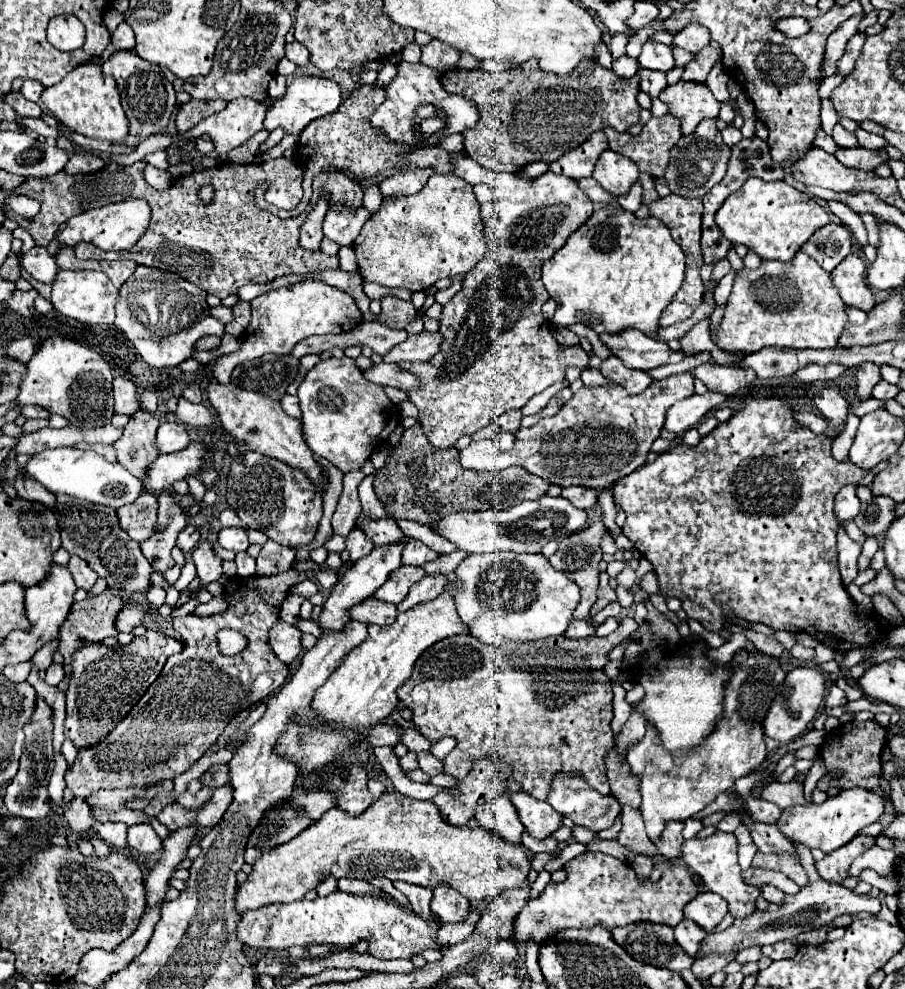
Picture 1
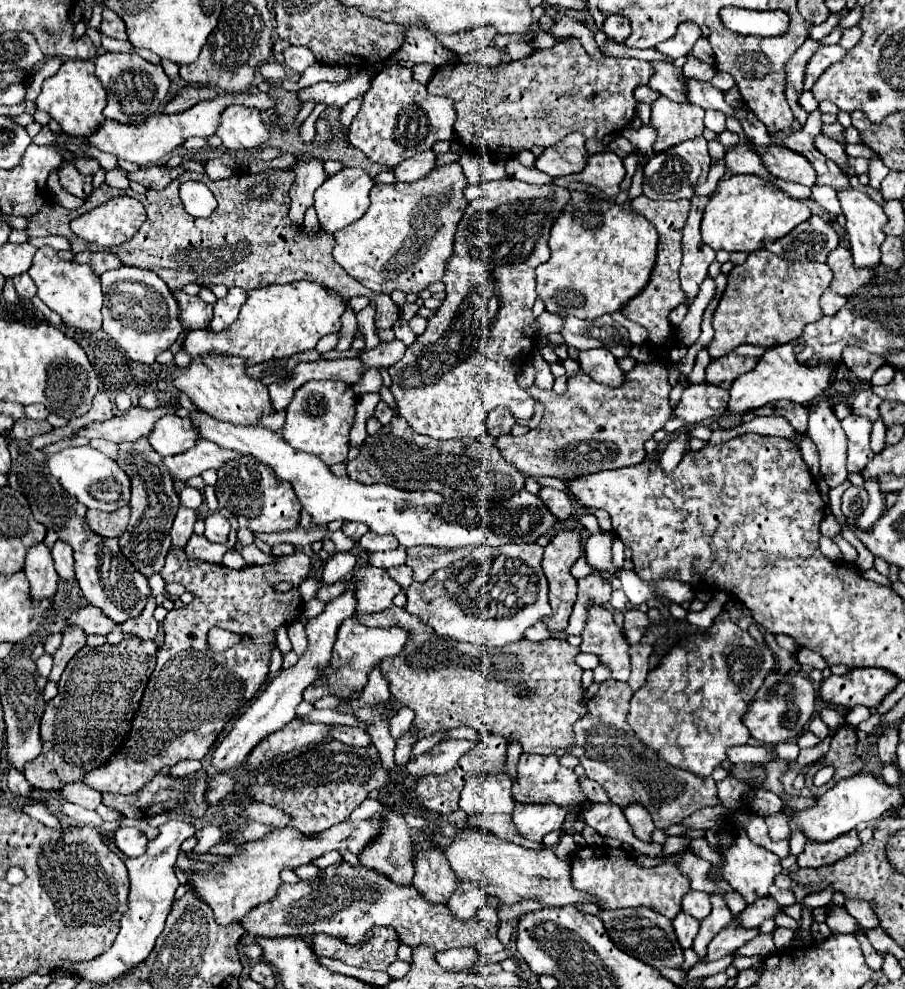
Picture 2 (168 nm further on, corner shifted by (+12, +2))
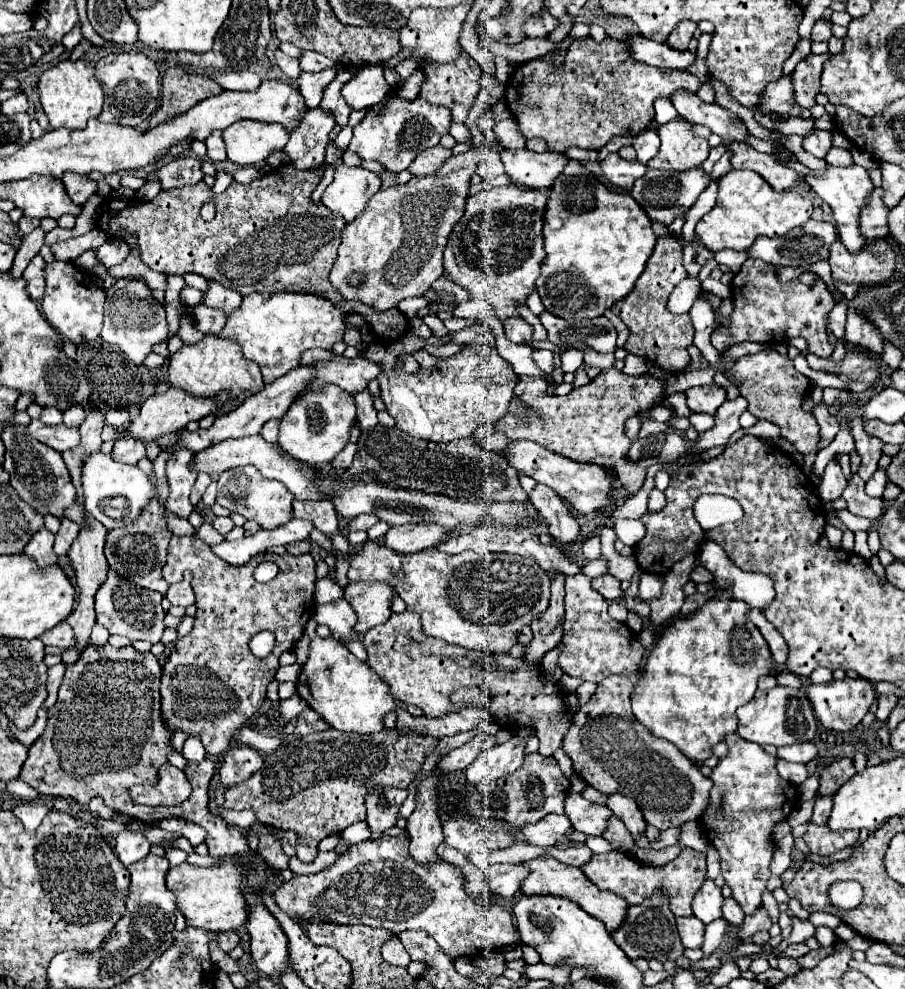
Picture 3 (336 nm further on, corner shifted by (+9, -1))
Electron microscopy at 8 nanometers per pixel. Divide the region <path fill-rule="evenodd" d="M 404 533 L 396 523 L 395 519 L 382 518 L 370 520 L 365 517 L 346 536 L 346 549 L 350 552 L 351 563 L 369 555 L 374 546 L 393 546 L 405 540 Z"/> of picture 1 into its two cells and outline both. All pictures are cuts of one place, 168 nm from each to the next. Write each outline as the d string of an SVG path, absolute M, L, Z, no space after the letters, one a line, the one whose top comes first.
M365 517L358 526L377 547L398 545L406 539L395 519L392 518L370 520Z
M359 526L352 529L345 538L346 549L350 552L351 563L358 562L360 559L372 552L375 544L367 537L365 531L359 529Z

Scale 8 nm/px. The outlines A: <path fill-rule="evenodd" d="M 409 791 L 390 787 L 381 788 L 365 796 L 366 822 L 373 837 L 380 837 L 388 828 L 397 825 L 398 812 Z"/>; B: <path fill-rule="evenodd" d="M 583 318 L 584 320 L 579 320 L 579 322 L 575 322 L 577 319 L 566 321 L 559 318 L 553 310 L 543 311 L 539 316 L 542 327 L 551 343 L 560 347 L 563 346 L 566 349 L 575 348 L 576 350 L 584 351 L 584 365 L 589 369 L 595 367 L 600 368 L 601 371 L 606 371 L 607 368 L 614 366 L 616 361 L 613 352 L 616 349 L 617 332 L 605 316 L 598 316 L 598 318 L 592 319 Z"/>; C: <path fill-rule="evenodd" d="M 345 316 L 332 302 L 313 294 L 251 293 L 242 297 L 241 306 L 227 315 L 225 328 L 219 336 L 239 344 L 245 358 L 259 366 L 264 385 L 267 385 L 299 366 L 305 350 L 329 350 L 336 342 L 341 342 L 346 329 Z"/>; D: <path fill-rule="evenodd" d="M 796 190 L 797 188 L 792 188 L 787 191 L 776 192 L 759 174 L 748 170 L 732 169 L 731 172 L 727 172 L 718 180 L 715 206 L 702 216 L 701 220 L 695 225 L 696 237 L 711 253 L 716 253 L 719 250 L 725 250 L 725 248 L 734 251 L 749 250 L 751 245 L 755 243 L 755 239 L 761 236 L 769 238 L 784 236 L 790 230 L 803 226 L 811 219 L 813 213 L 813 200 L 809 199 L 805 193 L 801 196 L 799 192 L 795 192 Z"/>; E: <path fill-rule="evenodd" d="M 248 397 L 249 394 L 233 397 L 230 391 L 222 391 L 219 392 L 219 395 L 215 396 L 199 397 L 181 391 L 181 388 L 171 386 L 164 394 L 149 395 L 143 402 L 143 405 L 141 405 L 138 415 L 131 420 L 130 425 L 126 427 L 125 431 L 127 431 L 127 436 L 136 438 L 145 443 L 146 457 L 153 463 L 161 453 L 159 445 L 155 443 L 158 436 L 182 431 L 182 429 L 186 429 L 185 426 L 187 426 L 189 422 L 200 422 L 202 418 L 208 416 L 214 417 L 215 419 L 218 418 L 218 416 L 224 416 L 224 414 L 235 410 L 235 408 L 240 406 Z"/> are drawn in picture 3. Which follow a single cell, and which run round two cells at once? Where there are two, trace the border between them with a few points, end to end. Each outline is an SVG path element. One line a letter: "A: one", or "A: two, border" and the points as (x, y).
A: one
B: two, border (583, 350), (591, 347), (597, 351), (612, 353)
C: one
D: one
E: one

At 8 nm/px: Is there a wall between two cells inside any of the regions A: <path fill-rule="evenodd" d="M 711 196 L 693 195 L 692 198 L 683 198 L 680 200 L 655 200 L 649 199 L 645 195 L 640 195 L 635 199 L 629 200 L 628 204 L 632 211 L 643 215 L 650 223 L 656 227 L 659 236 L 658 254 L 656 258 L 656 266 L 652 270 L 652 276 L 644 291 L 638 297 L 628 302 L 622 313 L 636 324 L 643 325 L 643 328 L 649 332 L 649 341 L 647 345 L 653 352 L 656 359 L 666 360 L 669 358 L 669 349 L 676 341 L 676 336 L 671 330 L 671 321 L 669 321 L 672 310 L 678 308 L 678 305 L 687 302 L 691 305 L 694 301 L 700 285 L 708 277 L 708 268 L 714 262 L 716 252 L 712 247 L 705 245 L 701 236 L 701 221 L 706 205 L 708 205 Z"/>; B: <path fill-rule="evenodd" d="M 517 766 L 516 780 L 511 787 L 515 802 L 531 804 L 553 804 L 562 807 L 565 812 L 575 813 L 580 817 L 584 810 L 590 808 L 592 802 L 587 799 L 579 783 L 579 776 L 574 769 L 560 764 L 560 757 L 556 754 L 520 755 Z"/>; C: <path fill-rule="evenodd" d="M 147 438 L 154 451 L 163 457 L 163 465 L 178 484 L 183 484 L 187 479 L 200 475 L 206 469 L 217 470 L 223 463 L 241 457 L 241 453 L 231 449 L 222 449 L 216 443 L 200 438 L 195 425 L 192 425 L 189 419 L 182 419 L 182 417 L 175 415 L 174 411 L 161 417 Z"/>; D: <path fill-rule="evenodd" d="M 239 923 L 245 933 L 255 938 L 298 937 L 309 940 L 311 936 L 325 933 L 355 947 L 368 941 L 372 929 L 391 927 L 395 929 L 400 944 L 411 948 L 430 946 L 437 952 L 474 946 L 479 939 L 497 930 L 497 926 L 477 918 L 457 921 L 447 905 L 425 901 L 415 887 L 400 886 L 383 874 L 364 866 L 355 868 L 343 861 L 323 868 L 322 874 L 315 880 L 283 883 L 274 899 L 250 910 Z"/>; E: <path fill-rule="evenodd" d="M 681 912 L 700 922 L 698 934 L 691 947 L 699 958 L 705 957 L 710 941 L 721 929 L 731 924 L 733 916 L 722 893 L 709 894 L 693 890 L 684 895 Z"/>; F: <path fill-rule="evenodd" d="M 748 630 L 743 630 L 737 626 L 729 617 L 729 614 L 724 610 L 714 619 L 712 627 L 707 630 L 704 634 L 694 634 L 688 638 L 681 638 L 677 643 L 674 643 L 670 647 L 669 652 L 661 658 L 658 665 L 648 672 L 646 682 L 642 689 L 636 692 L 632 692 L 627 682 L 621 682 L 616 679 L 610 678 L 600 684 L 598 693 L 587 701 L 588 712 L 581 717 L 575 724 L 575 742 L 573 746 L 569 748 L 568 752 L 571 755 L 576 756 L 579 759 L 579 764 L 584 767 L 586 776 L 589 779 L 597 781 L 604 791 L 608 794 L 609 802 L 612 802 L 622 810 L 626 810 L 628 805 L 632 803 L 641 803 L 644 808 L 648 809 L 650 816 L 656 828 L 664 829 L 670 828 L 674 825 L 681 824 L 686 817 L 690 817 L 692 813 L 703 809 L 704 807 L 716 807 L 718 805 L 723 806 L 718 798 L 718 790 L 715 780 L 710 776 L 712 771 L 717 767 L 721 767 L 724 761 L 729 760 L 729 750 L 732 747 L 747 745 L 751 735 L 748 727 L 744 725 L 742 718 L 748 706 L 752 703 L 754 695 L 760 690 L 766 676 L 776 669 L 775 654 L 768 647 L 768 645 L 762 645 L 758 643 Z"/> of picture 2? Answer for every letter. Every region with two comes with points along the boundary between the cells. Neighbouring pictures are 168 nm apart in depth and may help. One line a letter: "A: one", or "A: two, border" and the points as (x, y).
A: two, border (690, 199), (689, 212), (680, 230), (682, 256), (678, 269), (680, 288), (686, 300)
B: one
C: two, border (200, 438), (186, 450), (166, 455), (163, 458)
D: one
E: two, border (710, 894), (710, 912), (701, 922)
F: two, border (633, 692), (628, 701), (626, 720), (634, 736), (668, 764), (702, 778), (710, 777)

